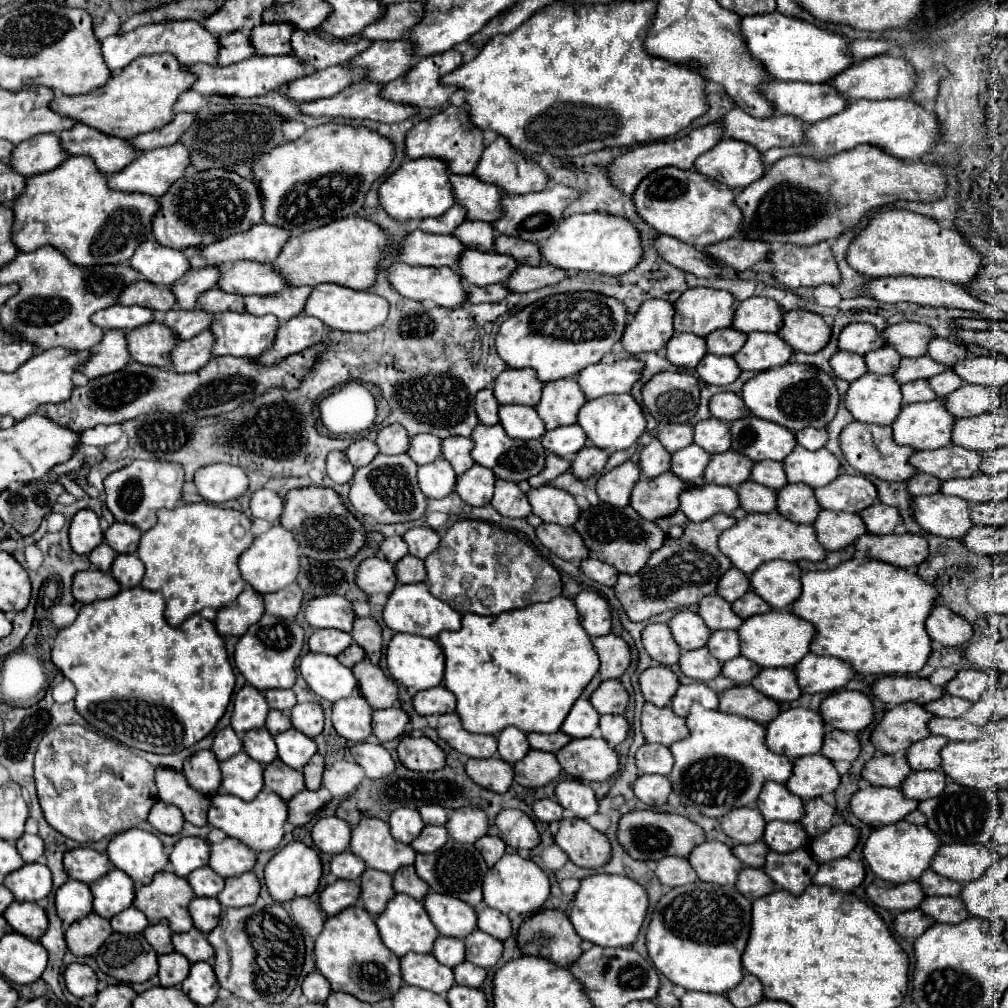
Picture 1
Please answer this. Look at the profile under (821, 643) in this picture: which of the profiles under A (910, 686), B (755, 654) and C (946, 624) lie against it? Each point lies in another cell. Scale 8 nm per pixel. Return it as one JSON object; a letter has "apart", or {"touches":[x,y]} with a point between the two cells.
{"A":{"touches":[896,674]},"B":{"touches":[807,621]},"C":{"touches":[925,624]}}

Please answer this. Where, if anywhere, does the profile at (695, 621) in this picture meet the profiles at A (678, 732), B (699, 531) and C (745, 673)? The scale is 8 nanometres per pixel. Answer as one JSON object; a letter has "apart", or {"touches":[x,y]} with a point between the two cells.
{"A":"apart","B":{"touches":[684,608]},"C":"apart"}

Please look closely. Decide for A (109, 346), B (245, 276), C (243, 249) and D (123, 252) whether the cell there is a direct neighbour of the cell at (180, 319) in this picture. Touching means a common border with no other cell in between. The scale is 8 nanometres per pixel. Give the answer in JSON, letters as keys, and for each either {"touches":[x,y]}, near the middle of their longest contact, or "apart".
{"A":"apart","B":"apart","C":"apart","D":"apart"}

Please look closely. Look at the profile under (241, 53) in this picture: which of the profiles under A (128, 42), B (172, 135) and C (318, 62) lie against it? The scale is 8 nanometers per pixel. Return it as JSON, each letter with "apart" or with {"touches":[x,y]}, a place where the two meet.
{"A":{"touches":[218,50]},"B":"apart","C":"apart"}

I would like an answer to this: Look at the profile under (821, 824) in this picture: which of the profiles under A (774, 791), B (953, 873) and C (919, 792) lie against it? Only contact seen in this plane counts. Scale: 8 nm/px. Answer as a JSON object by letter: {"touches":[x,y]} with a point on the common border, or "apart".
{"A":{"touches":[804,810]},"B":"apart","C":"apart"}

